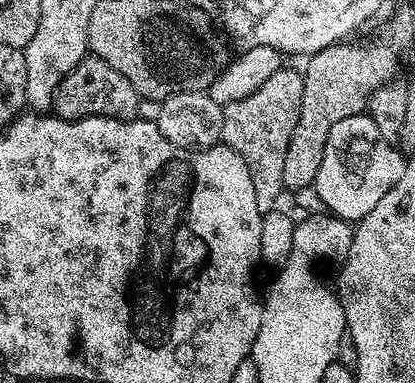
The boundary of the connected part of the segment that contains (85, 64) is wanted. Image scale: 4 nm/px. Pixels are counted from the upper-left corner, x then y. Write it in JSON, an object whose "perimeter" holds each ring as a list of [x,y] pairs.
{"perimeter":[[[86,56],[64,77],[56,93],[54,103],[55,117],[68,122],[77,122],[83,118],[114,118],[118,122],[131,122],[137,117],[142,99],[139,92],[118,72],[110,68],[106,60],[95,56]]]}

